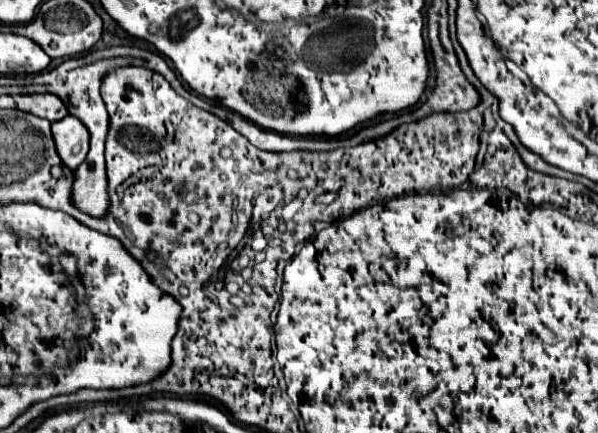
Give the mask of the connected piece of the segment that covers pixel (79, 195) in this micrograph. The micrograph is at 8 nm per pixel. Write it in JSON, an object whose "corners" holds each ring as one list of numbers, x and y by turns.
{"corners":[[84,121,90,133,90,151,86,161,74,171,72,201,82,213,92,217,104,217,108,213,108,179,104,163,104,139,108,121]]}

